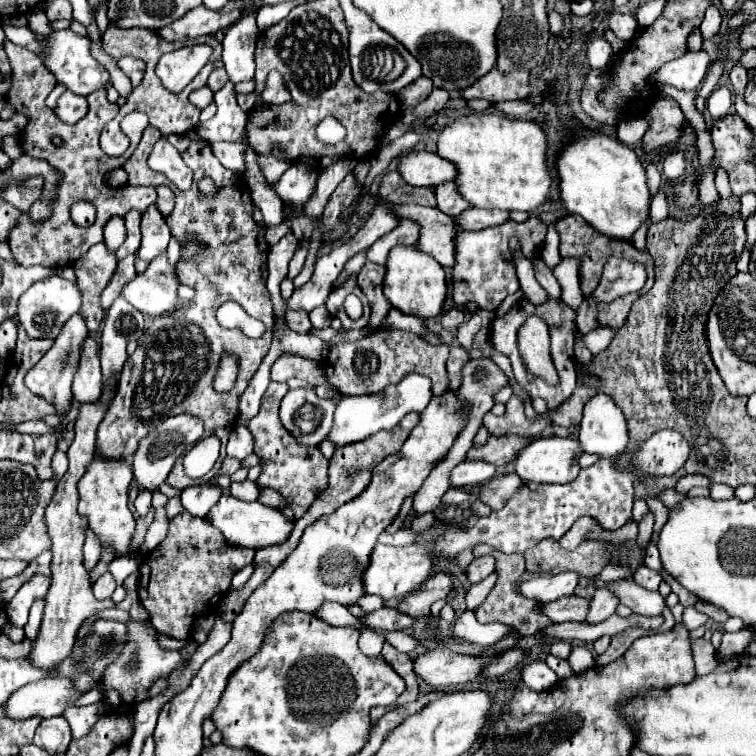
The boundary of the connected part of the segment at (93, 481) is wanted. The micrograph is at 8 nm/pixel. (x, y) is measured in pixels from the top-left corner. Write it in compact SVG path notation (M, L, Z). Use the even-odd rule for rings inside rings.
M95 458L89 466L89 472L79 480L79 514L87 518L87 530L93 532L103 548L113 548L117 556L127 556L131 552L131 540L135 536L135 516L127 506L127 490L133 480L131 468L119 462L107 462Z

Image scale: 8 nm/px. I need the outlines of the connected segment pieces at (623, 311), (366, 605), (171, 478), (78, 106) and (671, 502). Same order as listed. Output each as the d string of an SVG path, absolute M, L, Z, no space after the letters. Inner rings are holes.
M631 294L631 296L627 296L627 298L621 298L621 300L623 300L623 308L615 308L617 304L601 308L601 310L603 310L601 316L599 316L601 324L609 324L611 328L617 330L619 324L625 322L625 318L627 318L627 314L629 314L629 308L631 308L631 302L633 302L637 296L639 296L639 294Z
M363 596L361 600L359 600L359 606L363 608L363 610L367 610L367 612L373 612L373 610L377 610L377 608L383 608L385 606L385 600L377 600L377 596Z
M175 462L175 468L173 468L173 470L169 472L169 476L167 476L167 484L171 484L173 488L183 490L185 486L193 484L193 480L185 476L185 472L183 472L183 468L181 468L181 462Z
M65 90L65 92L61 94L61 98L59 98L59 102L57 102L55 114L59 116L61 122L65 122L65 124L75 124L75 122L79 122L79 120L87 114L87 108L89 108L89 106L87 106L87 98L77 96L75 92Z
M673 488L663 490L663 492L659 494L659 498L663 500L663 504L665 504L667 508L675 508L681 500L685 500L685 496L683 496L683 494L679 494L679 492L677 492L677 490L673 490Z

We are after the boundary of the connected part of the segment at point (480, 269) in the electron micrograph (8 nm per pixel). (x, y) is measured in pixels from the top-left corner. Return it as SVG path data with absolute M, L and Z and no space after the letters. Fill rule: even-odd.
M533 214L527 222L517 224L509 222L501 228L485 228L481 232L461 232L457 238L457 264L453 266L451 276L451 296L453 304L461 306L467 300L475 300L485 310L495 310L509 294L515 294L519 290L519 282L515 276L515 258L513 250L509 248L509 240L517 238L521 252L527 260L533 260L537 256L537 248L543 246L547 234L547 224Z

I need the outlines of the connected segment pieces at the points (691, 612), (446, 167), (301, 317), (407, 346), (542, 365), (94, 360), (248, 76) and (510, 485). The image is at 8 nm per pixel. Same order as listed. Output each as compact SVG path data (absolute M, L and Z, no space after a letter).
M694 606L684 609L682 615L682 623L689 631L703 626L707 622L707 620L708 616L698 612Z
M409 152L401 158L399 172L411 186L437 186L443 182L453 182L457 176L457 166L443 160L439 154Z
M287 312L285 320L287 320L287 326L299 334L311 332L311 322L309 322L307 312Z
M379 328L367 338L351 344L333 344L323 362L327 382L341 394L367 394L379 392L389 384L397 384L405 374L417 372L431 378L434 396L441 396L447 390L447 372L445 362L449 348L445 344L431 346L421 336L407 330L387 330Z
M531 316L519 328L519 352L529 372L545 378L549 384L557 384L557 372L549 356L549 328L541 318Z
M85 340L85 352L81 354L81 364L73 380L73 398L81 404L99 404L103 396L101 366L99 366L99 346L95 340Z
M255 14L243 16L237 24L227 28L223 38L223 64L229 80L253 80L255 74L255 42L259 30L255 24Z
M505 474L505 476L495 476L487 484L481 486L479 490L479 500L487 504L491 510L501 510L505 506L505 500L521 486L521 478L517 474Z

